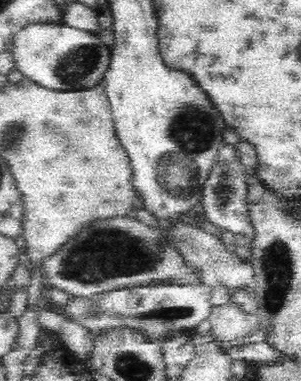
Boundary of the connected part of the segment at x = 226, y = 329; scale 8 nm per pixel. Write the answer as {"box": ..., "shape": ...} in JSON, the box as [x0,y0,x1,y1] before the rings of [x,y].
{"box":[208,302,260,348],"shape":[[[234,302],[225,305],[212,304],[208,319],[213,341],[234,348],[246,343],[253,330],[260,327],[257,314],[242,311]]]}

